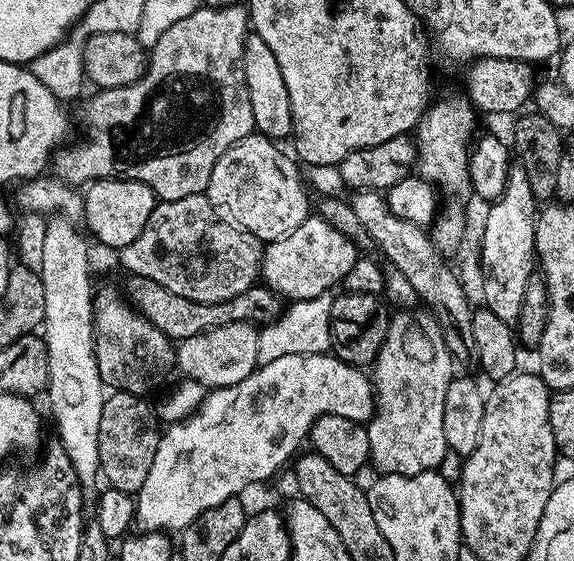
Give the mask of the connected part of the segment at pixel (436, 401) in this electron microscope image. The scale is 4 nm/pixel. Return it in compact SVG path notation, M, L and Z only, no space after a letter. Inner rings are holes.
M399 309L391 315L387 336L373 364L375 413L367 420L365 426L371 450L369 463L371 467L376 467L379 475L416 475L434 471L439 468L448 451L444 432L444 412L445 397L453 378L453 356L445 345L440 320L426 310L419 310Z

